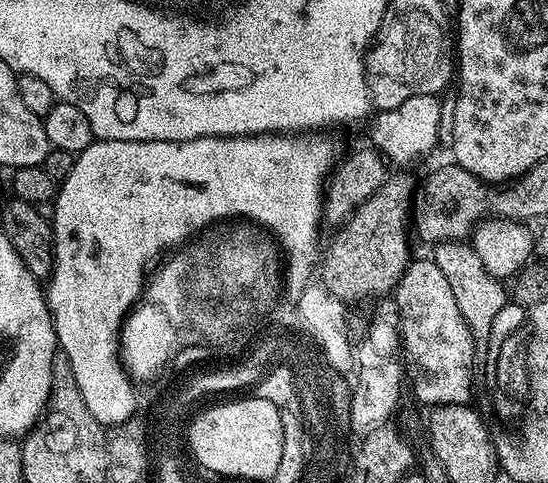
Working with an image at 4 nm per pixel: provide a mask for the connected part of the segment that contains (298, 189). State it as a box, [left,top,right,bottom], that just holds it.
[45,133,335,426]

